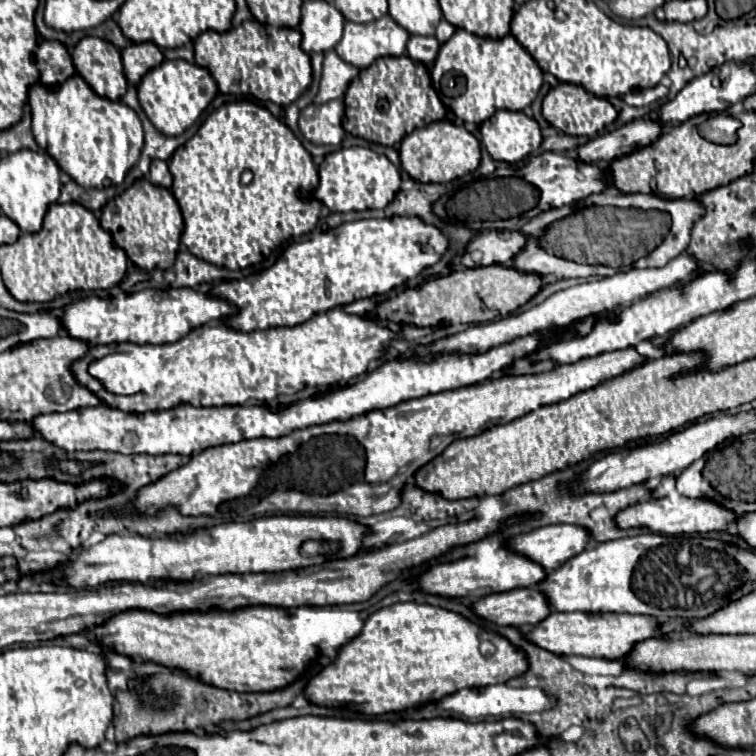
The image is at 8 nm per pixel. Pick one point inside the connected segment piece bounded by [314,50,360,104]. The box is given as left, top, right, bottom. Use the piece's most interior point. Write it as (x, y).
(336, 75)

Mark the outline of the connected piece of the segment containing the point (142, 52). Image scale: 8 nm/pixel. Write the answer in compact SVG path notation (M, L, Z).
M130 42L122 50L122 62L124 62L124 74L132 84L140 84L142 76L150 72L154 66L160 66L164 62L164 56L160 48L152 42L134 44Z

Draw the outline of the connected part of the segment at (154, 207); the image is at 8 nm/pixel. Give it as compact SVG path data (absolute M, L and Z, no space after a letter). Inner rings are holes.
M146 178L136 180L124 194L110 200L102 208L100 224L112 234L112 240L126 256L142 270L168 270L174 266L176 252L180 246L180 234L184 228L182 212L170 190L148 182Z

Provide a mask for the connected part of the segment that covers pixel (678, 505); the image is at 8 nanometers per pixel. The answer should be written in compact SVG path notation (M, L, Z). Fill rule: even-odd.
M666 496L666 498L648 498L644 502L628 506L626 510L620 510L614 520L618 528L648 528L650 532L656 534L680 536L680 534L704 534L704 532L728 528L736 520L736 514L704 498Z

